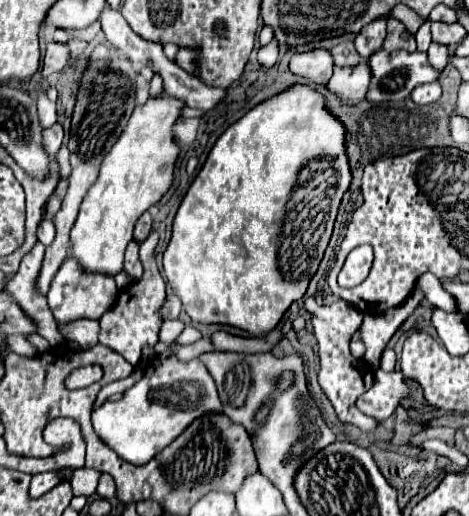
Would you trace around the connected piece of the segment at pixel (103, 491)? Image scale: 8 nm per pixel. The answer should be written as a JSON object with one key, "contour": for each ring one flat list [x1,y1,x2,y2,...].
{"contour":[[101,474,99,486,97,486,97,496,105,498,105,500,115,496,115,482,113,482,113,478,109,474]]}

